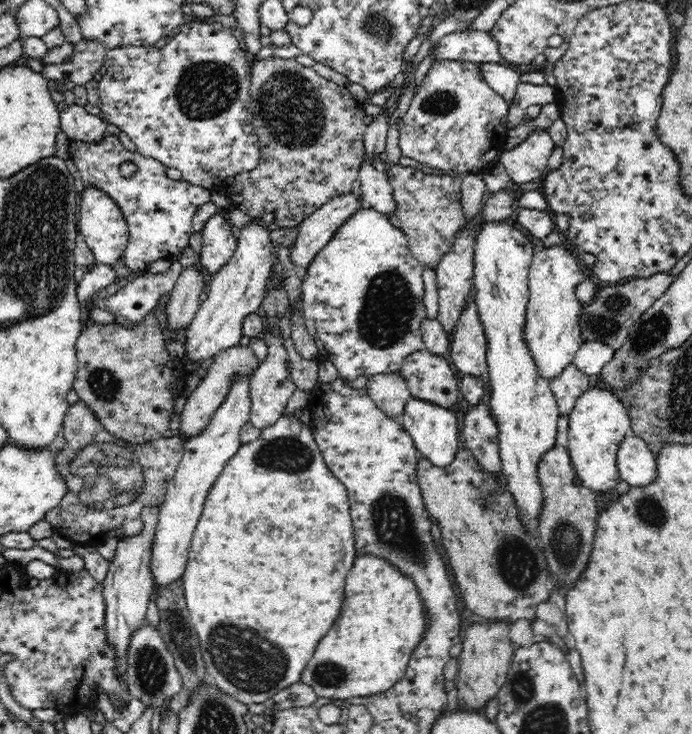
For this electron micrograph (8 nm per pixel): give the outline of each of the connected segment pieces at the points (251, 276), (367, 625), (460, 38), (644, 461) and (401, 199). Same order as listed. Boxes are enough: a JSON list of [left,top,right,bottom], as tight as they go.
[[183,217,273,360],[302,552,430,703],[436,23,513,68],[615,435,655,487],[388,165,466,269]]

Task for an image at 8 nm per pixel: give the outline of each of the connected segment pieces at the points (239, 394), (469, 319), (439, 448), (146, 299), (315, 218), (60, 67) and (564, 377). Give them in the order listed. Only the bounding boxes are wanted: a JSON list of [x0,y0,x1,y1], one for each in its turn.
[[152,373,252,588],[449,302,487,379],[399,398,460,466],[106,258,184,324],[290,191,365,269],[41,37,109,86],[550,363,594,415]]

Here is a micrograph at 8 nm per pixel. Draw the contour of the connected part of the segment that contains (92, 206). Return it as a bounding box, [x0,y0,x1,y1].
[77,184,129,265]

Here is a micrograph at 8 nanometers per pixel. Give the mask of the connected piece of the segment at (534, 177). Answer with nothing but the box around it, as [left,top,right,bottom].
[498,130,556,188]

